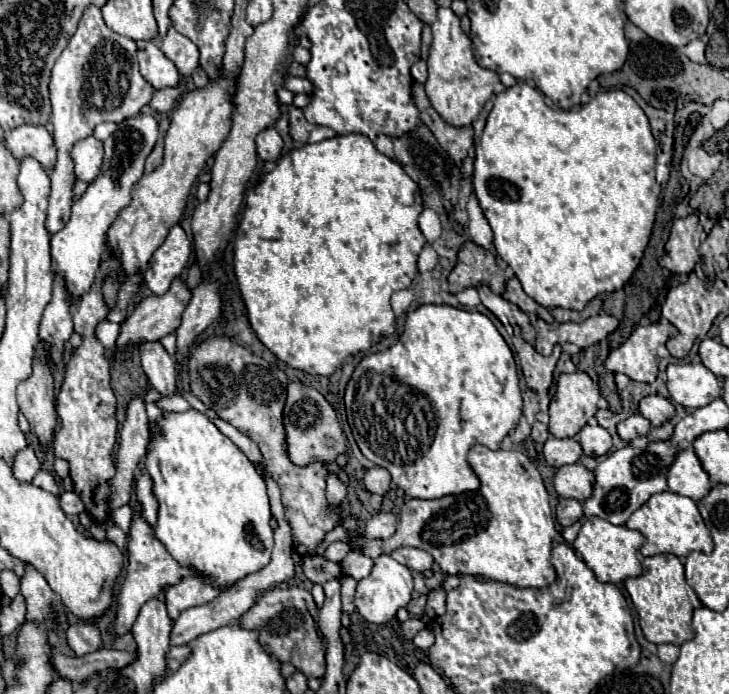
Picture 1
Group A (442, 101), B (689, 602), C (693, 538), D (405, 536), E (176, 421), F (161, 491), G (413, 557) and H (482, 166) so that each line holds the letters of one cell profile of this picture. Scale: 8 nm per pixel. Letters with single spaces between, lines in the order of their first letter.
A
B
C
D
E F
G
H

